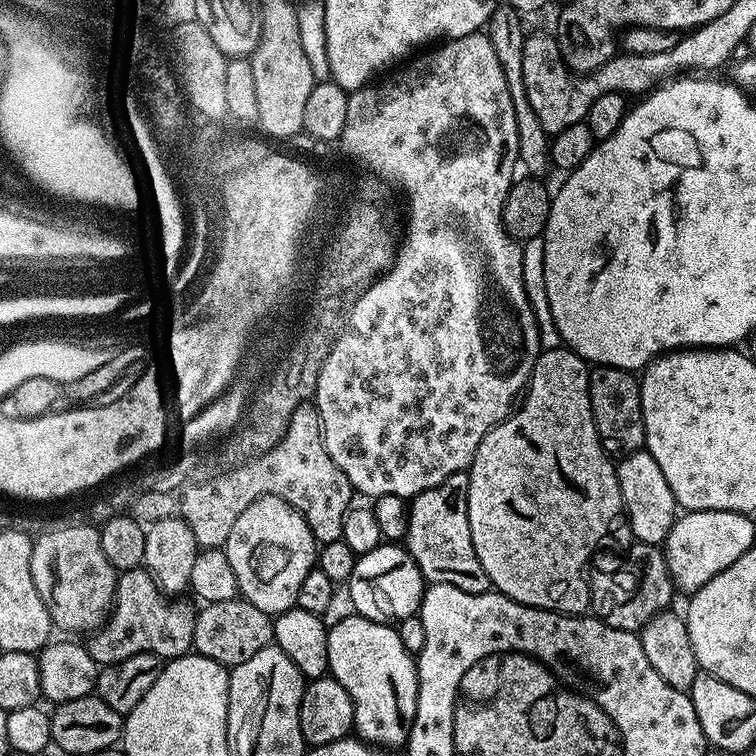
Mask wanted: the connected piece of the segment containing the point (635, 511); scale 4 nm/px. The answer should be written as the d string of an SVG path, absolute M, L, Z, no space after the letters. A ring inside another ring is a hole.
M646 450L632 452L616 464L616 477L624 503L623 511L626 520L628 516L628 524L636 535L635 539L642 544L663 545L676 521L678 505L658 462L654 462Z

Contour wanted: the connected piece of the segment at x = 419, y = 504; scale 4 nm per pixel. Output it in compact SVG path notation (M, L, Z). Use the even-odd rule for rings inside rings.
M467 471L450 474L438 486L411 497L406 547L428 584L454 586L470 594L489 591L488 575L474 554L470 538Z

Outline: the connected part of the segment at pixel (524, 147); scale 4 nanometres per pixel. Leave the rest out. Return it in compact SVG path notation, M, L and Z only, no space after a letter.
M507 4L497 5L495 13L488 23L486 34L491 38L491 45L498 55L498 62L502 63L502 70L506 75L506 84L509 87L511 102L514 105L515 125L518 131L517 159L522 168L526 168L531 177L543 177L545 170L550 166L550 138L542 127L538 116L534 114L529 99L526 98L525 78L522 74L522 58L526 32L522 30L523 17Z

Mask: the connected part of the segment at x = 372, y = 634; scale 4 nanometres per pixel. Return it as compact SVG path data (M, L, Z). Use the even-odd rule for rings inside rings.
M349 614L328 628L328 672L350 694L355 731L375 745L403 745L406 718L416 710L416 662L402 646L399 631L391 623L379 624L365 616Z

